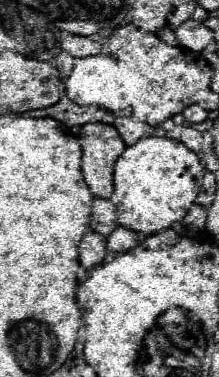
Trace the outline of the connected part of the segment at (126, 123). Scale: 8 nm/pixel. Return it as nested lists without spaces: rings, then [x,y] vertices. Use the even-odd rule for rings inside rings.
[[[116,115],[114,127],[120,131],[120,137],[128,147],[146,135],[156,135],[156,129],[152,125],[132,119],[132,117],[122,117],[122,115]]]

